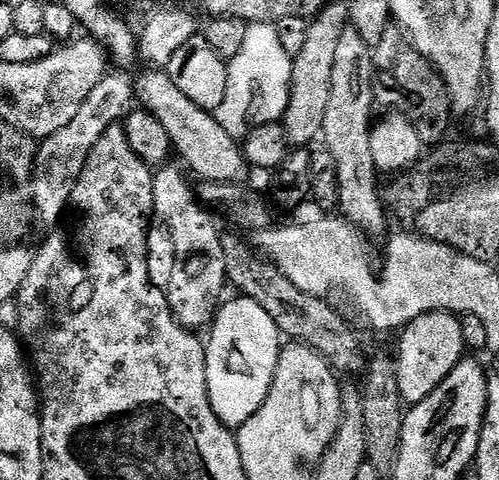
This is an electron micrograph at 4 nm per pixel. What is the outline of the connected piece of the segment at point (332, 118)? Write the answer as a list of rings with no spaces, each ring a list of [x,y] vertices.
[[[348,26],[340,38],[340,47],[336,50],[336,66],[332,66],[332,98],[328,101],[328,114],[324,114],[321,139],[336,158],[341,215],[370,238],[380,235],[386,228],[386,220],[388,221],[387,206],[382,203],[380,184],[378,186],[380,173],[376,162],[372,162],[370,141],[374,72],[376,73],[375,53],[365,44],[356,29]]]

